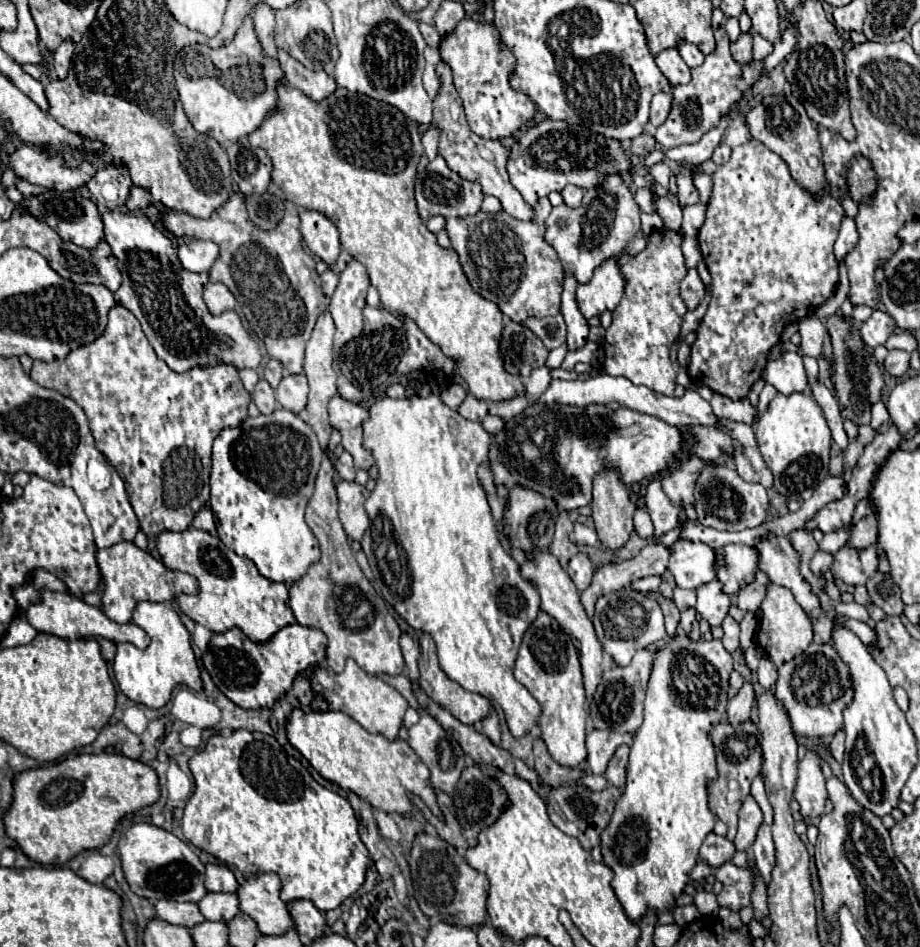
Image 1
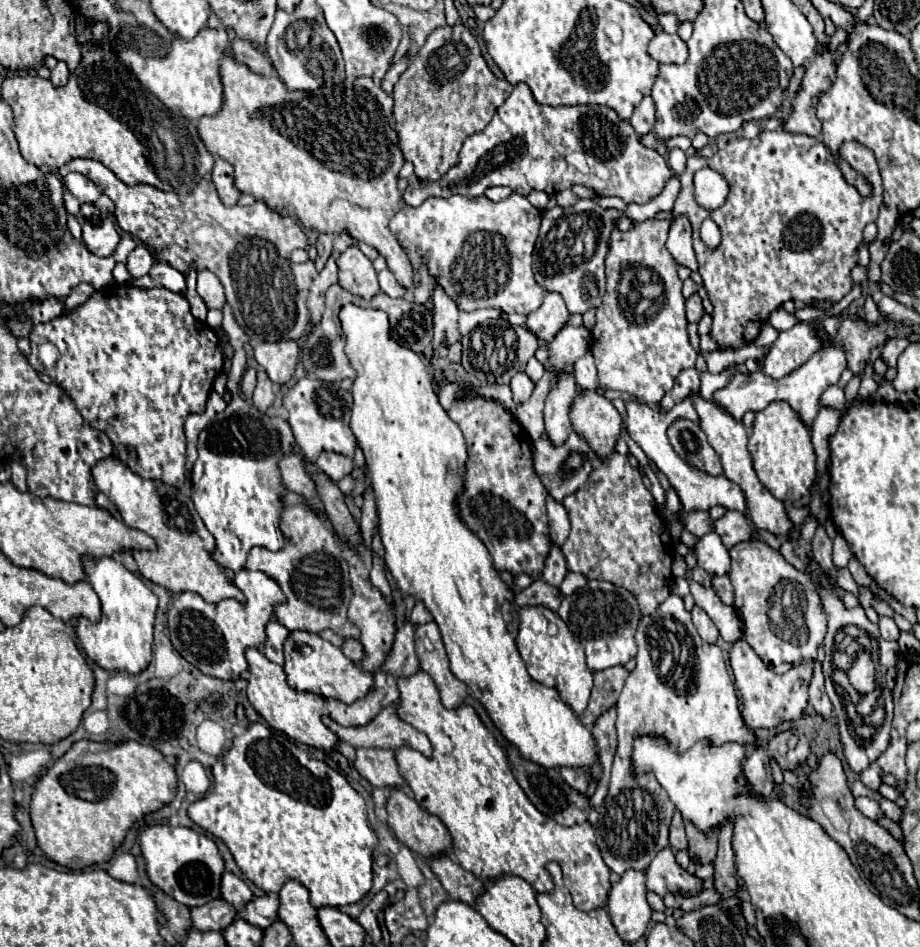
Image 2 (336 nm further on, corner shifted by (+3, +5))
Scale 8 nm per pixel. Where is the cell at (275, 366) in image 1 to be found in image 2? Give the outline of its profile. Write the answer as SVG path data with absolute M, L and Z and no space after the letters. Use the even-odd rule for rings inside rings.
M248 368L248 370L244 372L240 386L242 386L242 392L250 398L252 392L254 392L254 386L256 386L256 370L254 370L254 368Z

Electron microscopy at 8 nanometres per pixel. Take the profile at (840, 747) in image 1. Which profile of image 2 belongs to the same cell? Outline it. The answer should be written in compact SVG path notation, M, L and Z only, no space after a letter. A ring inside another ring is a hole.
M816 660L816 676L812 678L812 684L810 684L810 704L814 706L816 714L820 714L824 720L828 720L832 716L832 704L824 692L824 678L822 678L822 666L820 662Z

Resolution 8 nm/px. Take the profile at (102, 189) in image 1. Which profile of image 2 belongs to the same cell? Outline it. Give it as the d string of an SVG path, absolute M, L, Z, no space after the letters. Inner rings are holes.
M70 172L66 178L62 178L62 182L80 202L96 202L102 194L92 180L88 180L84 174L78 172Z

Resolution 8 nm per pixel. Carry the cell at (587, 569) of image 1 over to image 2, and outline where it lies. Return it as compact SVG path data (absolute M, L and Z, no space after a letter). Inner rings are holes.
M554 544L554 546L550 548L550 554L548 554L548 558L546 558L546 566L544 566L544 572L542 572L540 578L542 578L544 582L552 584L552 586L558 586L558 584L564 580L566 572L568 572L568 568L566 568L566 558L564 558L562 550Z

